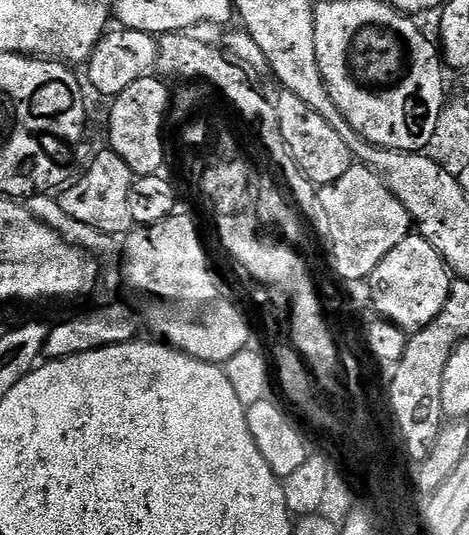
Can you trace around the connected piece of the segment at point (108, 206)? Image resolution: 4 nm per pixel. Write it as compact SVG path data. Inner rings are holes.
M104 148L104 151L93 160L88 171L78 178L59 191L62 212L78 220L78 224L90 224L90 228L98 228L98 232L103 234L127 235L134 226L130 216L130 190L134 181L130 164L126 164L126 160L118 156L118 152Z

